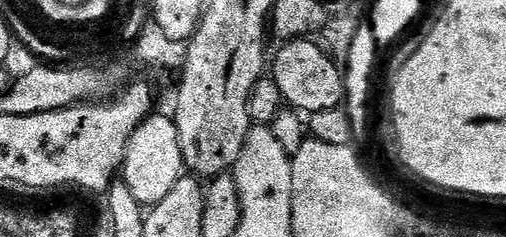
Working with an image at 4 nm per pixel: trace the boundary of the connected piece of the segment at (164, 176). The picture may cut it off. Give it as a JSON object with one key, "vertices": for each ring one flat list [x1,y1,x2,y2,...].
{"vertices":[[151,114,145,122,136,126,120,169,120,180,127,184,133,198,142,206,159,204,184,174,180,138,174,121,169,115,158,115]]}

